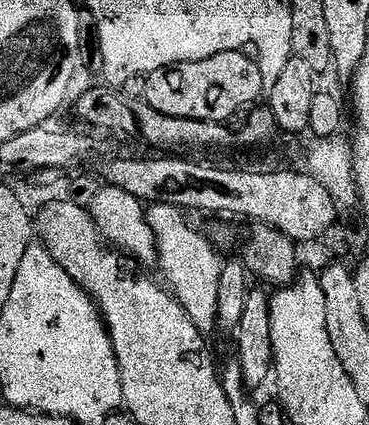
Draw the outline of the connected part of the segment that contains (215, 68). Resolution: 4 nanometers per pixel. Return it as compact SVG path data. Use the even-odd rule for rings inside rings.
M238 50L221 52L217 56L209 56L209 60L197 60L196 62L182 62L176 66L169 66L165 70L158 70L146 75L146 105L151 106L159 114L173 116L174 118L188 118L198 122L214 122L216 124L226 123L226 118L234 116L238 110L246 108L250 102L255 102L259 98L259 93L264 93L264 75L260 67L255 66L246 58L246 53Z

